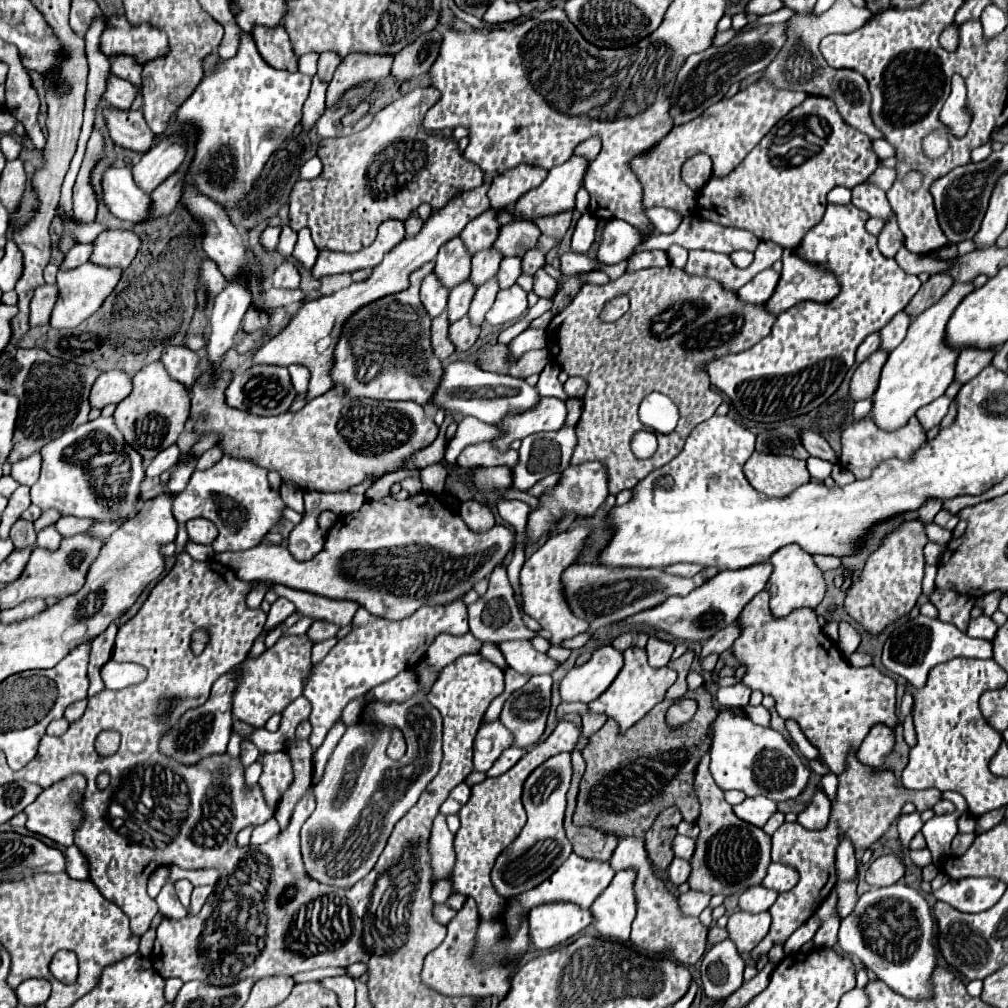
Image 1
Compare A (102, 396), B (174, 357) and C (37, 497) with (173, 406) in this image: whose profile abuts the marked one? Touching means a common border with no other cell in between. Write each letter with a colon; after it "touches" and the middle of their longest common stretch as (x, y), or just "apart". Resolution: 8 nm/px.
A: touches (130, 392)
B: touches (171, 376)
C: touches (127, 440)

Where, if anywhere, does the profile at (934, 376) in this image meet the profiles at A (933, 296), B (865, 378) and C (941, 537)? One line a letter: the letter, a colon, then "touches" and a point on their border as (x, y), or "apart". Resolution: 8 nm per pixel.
A: touches (934, 304)
B: touches (879, 375)
C: apart

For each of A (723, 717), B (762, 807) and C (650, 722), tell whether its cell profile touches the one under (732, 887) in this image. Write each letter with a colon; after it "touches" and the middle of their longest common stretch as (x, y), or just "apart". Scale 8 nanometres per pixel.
A: touches (712, 775)
B: touches (744, 820)
C: touches (694, 789)

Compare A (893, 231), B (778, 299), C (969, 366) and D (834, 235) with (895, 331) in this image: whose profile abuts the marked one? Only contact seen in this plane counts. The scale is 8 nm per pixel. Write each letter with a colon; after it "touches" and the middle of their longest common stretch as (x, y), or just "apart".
A: apart
B: apart
C: apart
D: touches (890, 319)

